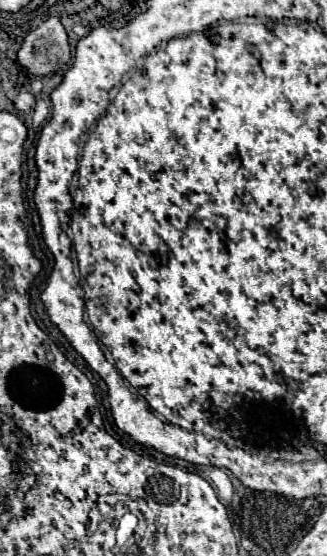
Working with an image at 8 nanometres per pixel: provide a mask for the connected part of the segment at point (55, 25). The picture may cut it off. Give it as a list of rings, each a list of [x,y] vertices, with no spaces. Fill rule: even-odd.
[[[49,16],[29,32],[17,52],[17,62],[31,76],[53,76],[69,62],[69,38],[57,16]]]

